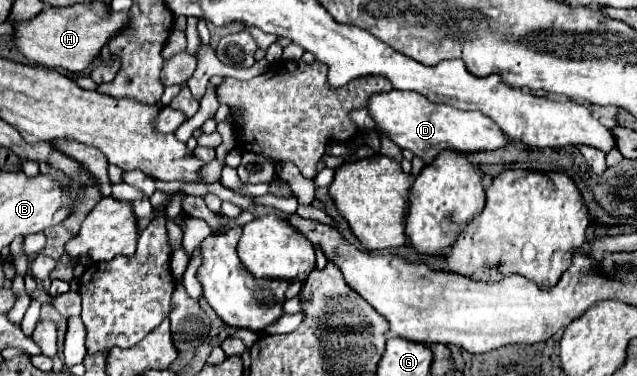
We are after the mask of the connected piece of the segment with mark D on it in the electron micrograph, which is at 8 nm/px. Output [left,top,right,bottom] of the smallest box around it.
[365,91,507,163]

